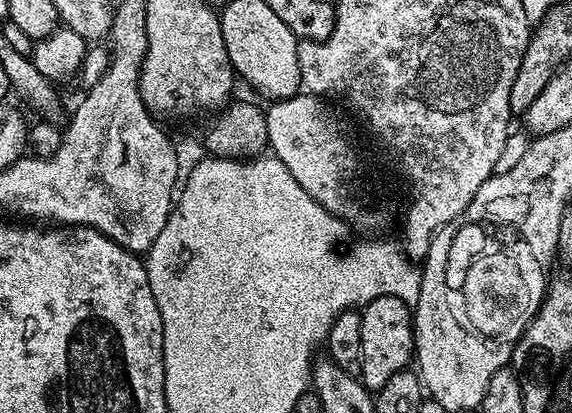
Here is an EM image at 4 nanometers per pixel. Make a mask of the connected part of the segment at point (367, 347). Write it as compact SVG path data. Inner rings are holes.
M383 295L365 303L360 311L362 321L362 353L360 354L359 378L369 391L376 393L394 377L394 373L405 370L413 362L416 336L414 334L414 311L396 295Z

